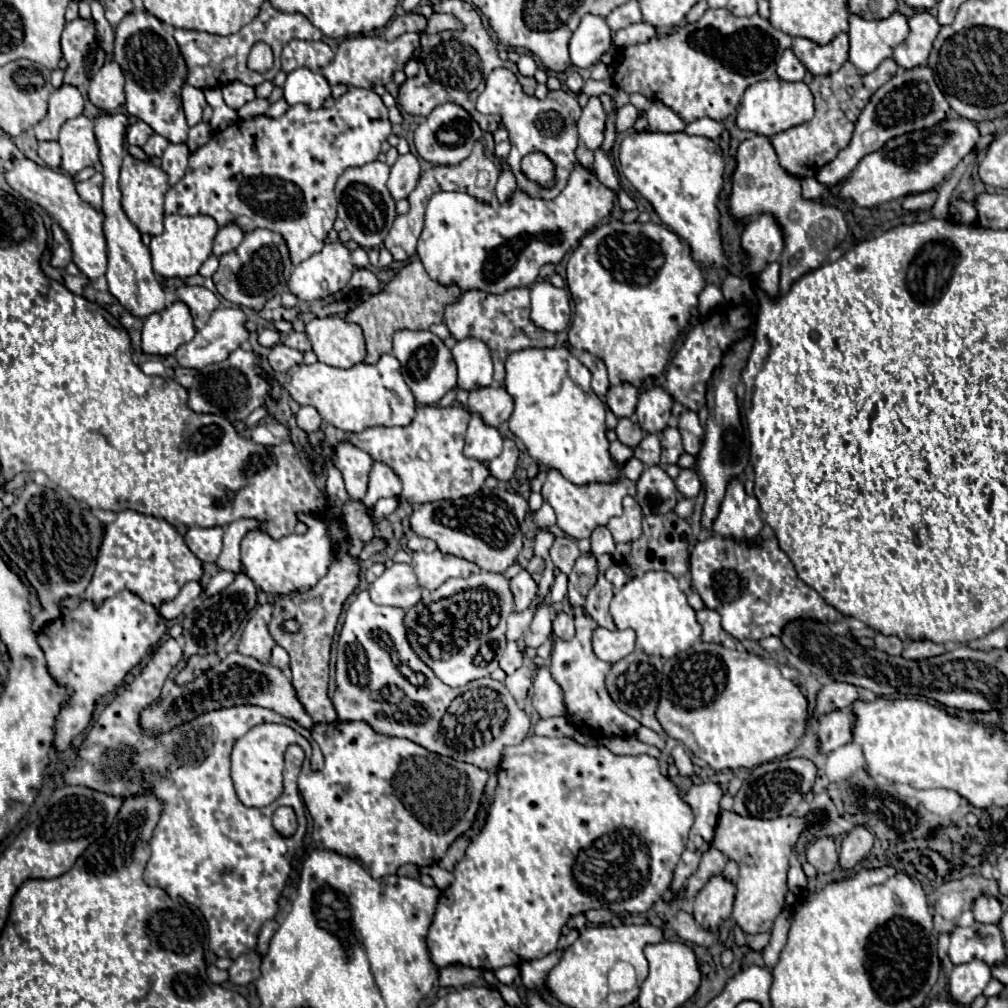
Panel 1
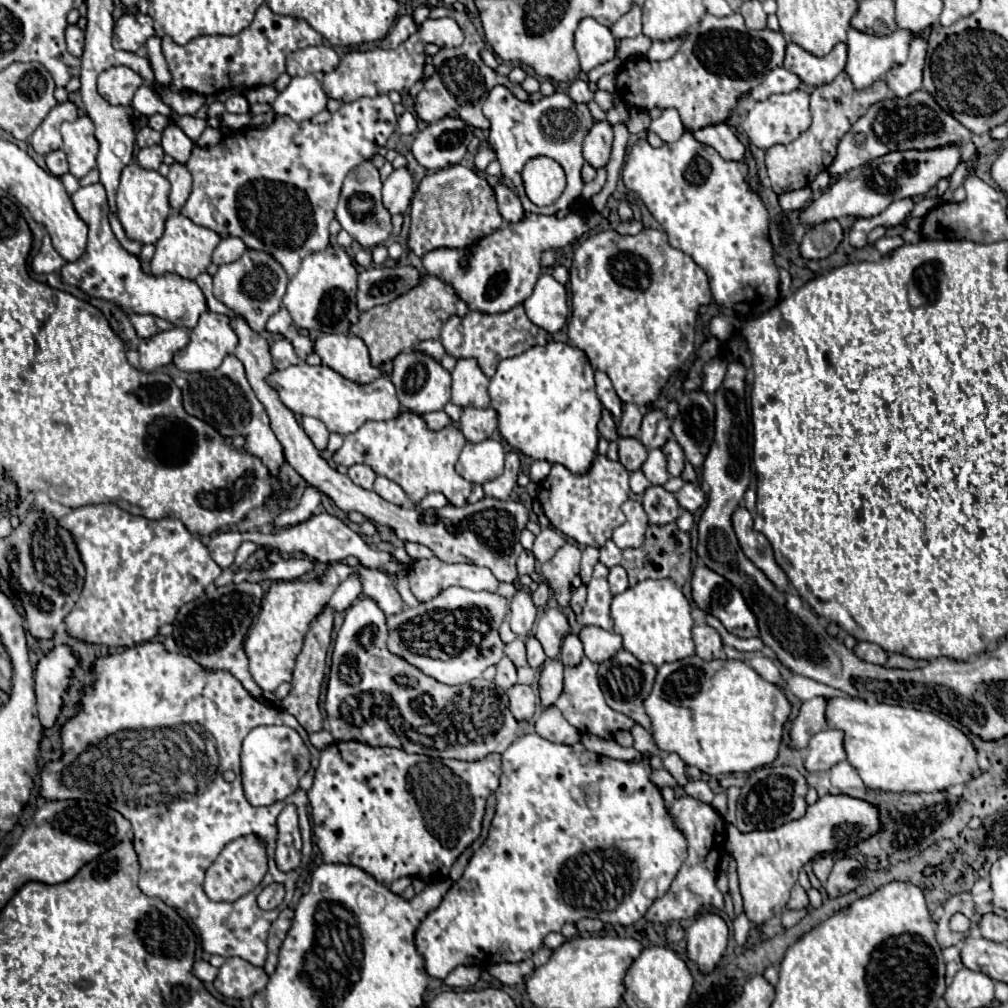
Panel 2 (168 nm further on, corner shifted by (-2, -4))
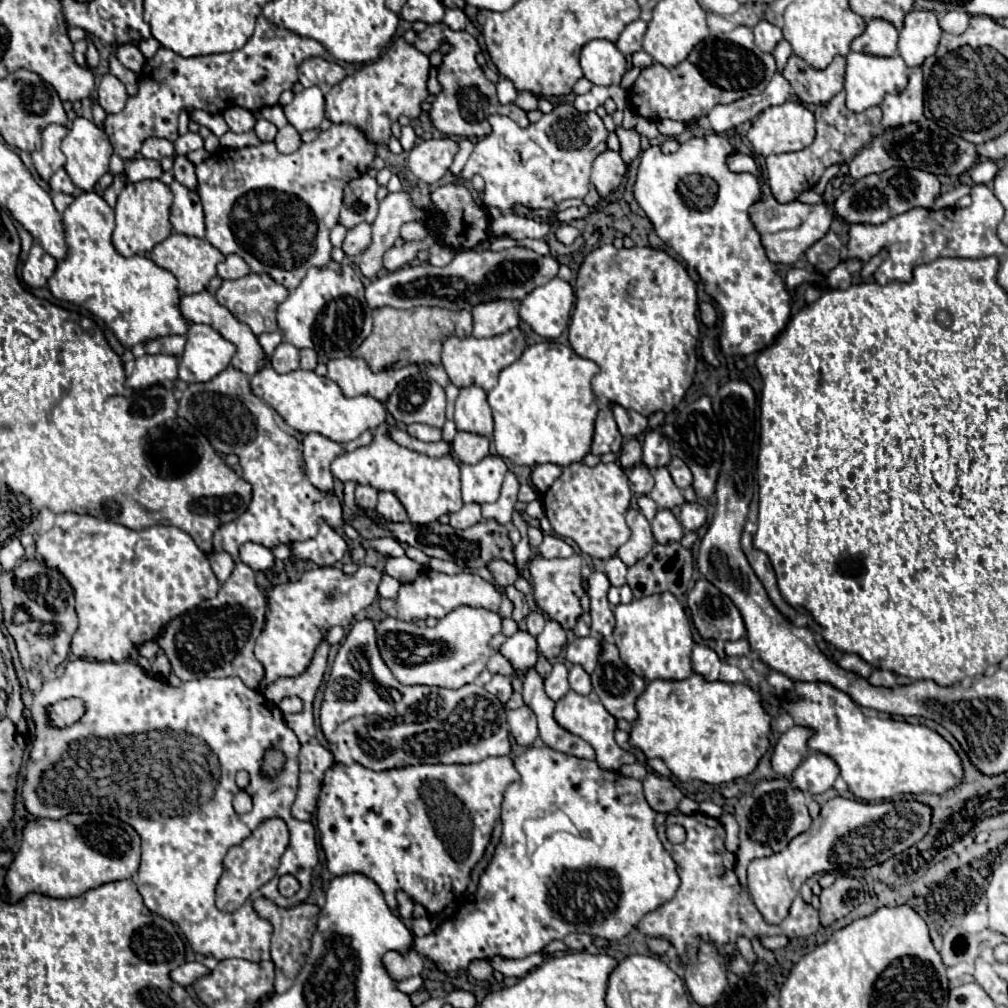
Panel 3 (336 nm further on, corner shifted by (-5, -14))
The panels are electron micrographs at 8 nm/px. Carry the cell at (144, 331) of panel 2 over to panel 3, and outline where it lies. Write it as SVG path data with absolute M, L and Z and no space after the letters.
M169 335L165 339L153 339L153 343L145 343L147 353L163 353L163 355L173 355L181 357L185 349L185 337L181 335Z

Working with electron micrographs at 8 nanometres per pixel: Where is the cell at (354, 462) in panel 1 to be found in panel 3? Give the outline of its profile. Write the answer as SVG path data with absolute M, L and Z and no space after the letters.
M357 485L357 489L355 489L355 503L363 511L373 511L375 505L377 505L377 489L373 489L369 485Z

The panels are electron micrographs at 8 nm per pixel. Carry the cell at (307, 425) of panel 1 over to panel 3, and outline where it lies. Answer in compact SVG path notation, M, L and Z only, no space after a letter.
M309 433L301 441L301 449L303 449L305 471L307 471L309 481L321 491L331 491L333 489L333 475L329 471L329 465L335 457L345 453L343 445L335 443L331 439L325 439L323 435Z

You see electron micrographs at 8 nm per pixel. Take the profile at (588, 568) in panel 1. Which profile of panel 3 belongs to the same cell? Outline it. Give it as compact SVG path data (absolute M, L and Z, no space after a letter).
M581 615L581 619L577 621L573 632L578 637L586 637L591 635L591 617L590 615Z

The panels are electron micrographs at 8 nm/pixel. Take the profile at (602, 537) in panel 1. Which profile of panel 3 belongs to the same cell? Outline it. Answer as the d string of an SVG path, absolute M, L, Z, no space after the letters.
M613 555L613 557L611 557L611 559L607 559L607 563L605 563L605 573L607 573L607 577L609 577L611 585L621 587L621 585L625 585L627 565L625 565L617 555Z

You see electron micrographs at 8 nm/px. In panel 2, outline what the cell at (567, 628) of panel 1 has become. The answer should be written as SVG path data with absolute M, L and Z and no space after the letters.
M568 633L562 641L562 651L560 651L560 659L564 665L578 665L578 661L582 659L584 651L582 651L582 641L576 633Z

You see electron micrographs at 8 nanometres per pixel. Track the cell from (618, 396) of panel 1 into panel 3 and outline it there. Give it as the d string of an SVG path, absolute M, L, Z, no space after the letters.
M629 439L623 445L623 449L619 453L619 463L627 471L633 469L635 465L641 465L641 443L639 443L639 439Z

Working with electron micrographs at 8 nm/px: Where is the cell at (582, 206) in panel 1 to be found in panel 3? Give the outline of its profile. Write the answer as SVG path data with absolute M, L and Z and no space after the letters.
M493 301L473 307L473 337L495 337L519 325L515 301Z

